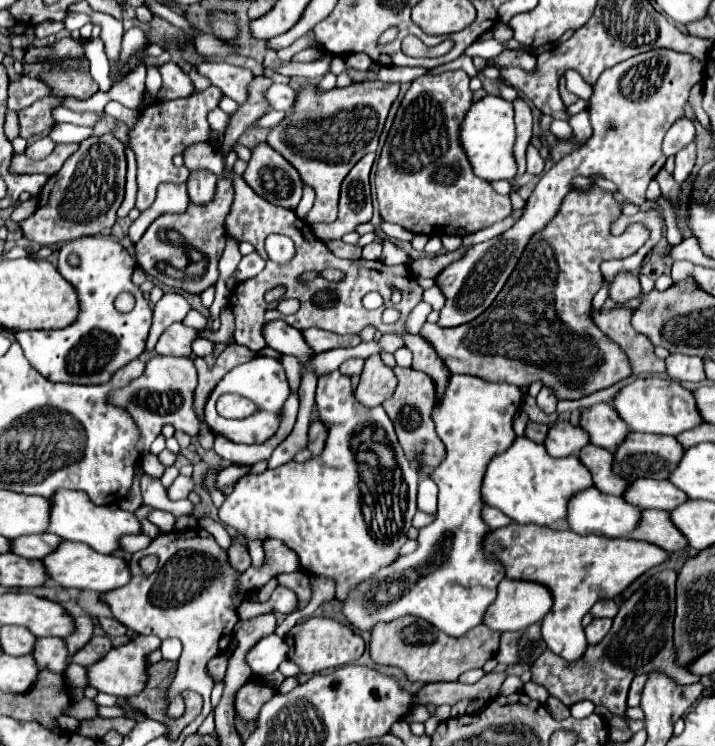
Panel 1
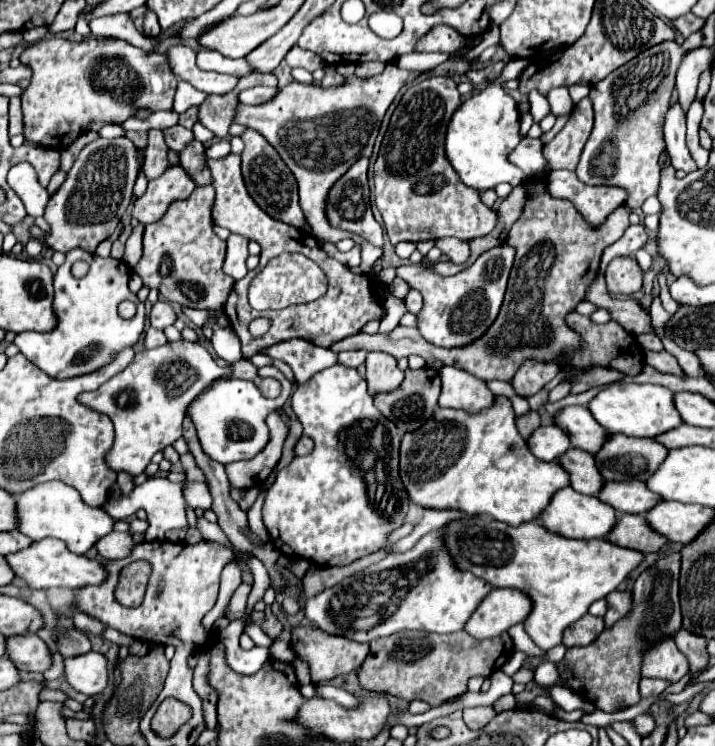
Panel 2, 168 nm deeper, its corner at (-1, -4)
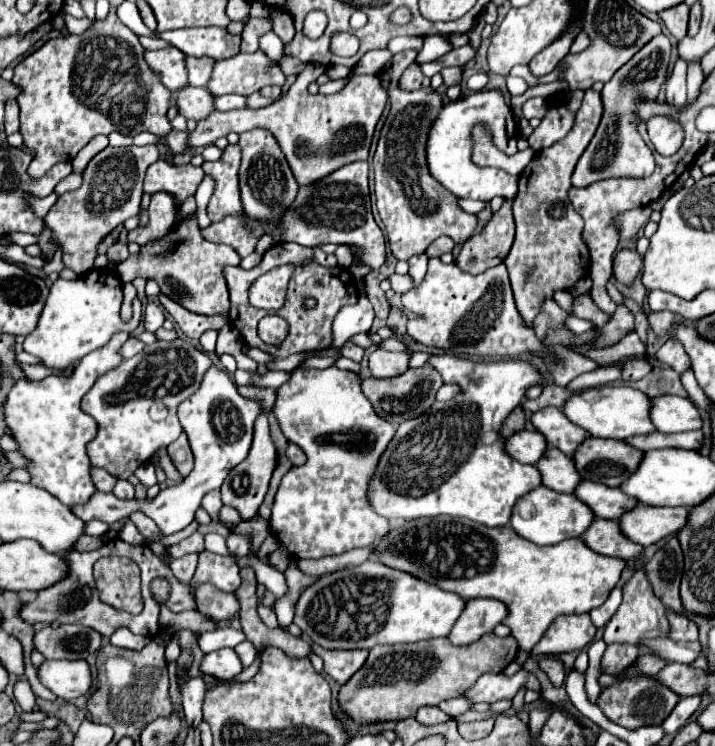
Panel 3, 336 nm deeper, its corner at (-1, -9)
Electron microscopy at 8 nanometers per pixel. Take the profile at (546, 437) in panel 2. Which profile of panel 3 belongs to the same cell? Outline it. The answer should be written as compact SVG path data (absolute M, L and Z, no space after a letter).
M523 429L511 437L505 437L505 453L517 459L519 463L535 465L537 459L545 453L545 449L545 439L541 439L541 435L537 435L537 431L531 429Z

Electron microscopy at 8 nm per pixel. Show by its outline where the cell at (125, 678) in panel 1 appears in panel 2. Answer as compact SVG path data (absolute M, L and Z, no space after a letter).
M89 652L77 658L65 658L67 682L87 696L101 694L109 684L107 658L99 652Z

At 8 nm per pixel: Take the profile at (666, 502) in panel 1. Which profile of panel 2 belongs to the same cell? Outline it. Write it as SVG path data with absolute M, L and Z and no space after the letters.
M607 482L599 498L613 506L617 512L627 514L647 514L651 508L661 504L661 496L651 492L645 482Z

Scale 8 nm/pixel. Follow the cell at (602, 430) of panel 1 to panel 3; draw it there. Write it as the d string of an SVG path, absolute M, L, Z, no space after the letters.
M545 407L539 409L531 415L531 423L535 427L535 431L539 431L547 445L561 449L565 455L573 455L573 447L577 447L577 443L581 443L581 439L585 439L585 431L581 431L581 427L571 425L569 419L565 419L563 411L557 407Z

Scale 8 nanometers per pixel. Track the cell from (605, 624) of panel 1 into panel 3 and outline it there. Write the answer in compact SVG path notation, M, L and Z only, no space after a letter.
M589 613L561 615L549 625L543 639L533 647L533 653L559 655L559 653L569 653L569 651L581 651L593 641L595 631L597 629L593 627Z

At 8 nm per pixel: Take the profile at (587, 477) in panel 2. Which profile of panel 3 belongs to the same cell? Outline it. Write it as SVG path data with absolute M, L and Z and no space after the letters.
M547 447L545 455L535 463L541 471L541 485L559 493L573 493L573 487L581 481L577 469L573 467L573 459L555 447Z

